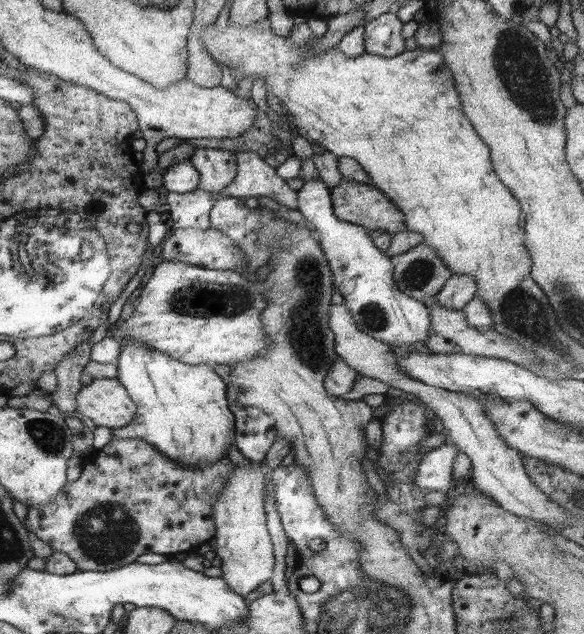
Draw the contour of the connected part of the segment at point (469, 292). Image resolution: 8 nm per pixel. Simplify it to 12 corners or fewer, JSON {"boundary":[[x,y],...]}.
{"boundary":[[451,275],[437,303],[463,309],[475,297],[475,277]]}

